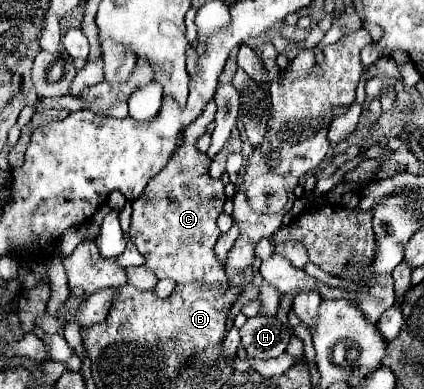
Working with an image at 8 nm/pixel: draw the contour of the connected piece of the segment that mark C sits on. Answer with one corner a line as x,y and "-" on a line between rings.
210,100
202,114
184,128
182,146
132,202
132,224
128,234
138,252
146,258
144,266
148,266
158,280
170,278
176,284
202,284
222,290
222,284
226,288
226,274
214,254
214,244
220,238
216,218
226,202
224,182
208,174
212,160
196,148
198,138
206,132
214,114
216,104

